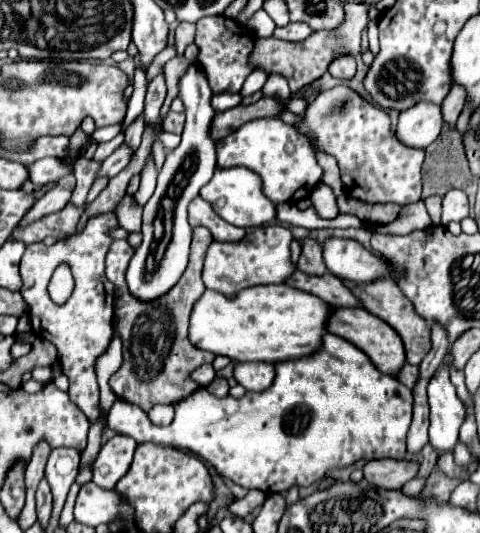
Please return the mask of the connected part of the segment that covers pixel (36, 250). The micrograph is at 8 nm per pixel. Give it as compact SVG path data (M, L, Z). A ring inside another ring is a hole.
M112 212L94 216L88 220L84 232L70 238L68 242L56 242L54 246L46 246L42 242L26 246L26 252L20 262L20 276L22 276L20 294L24 296L30 308L30 326L34 334L56 346L62 372L70 380L68 396L88 416L90 422L96 422L100 416L96 360L106 352L114 336L114 328L112 328L114 306L112 306L112 292L108 290L114 286L104 276L104 260L110 244L114 242L106 232L116 226L118 222ZM60 264L70 266L76 282L72 296L62 306L54 304L48 296L48 282Z

